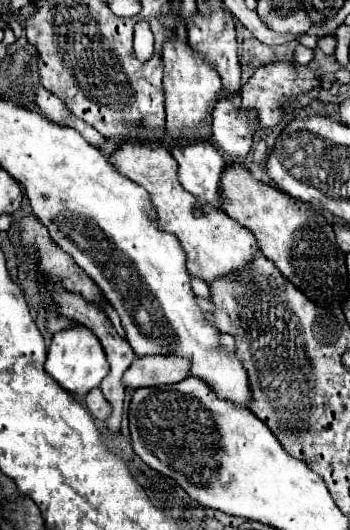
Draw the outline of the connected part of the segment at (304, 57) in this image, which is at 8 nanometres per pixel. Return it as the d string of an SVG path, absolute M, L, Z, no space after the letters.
M299 44L299 46L295 48L295 62L297 62L297 64L307 66L307 64L313 60L313 56L315 56L315 52L313 52L311 48L303 46L303 44Z

